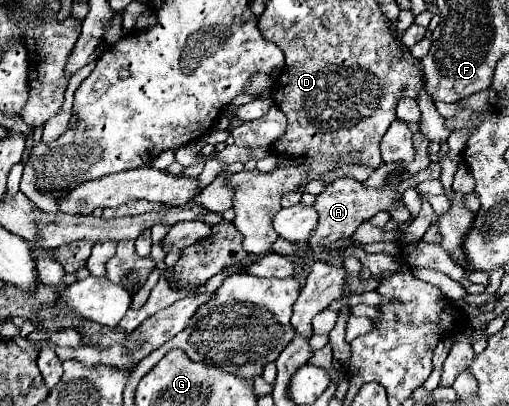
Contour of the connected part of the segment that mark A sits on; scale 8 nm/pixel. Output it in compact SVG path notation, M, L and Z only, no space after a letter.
M431 162L425 170L415 174L414 177L410 177L406 183L400 183L394 189L390 189L388 185L384 185L384 187L364 187L360 181L356 181L352 177L342 177L342 179L336 179L332 183L326 183L324 191L320 195L316 195L314 209L318 211L318 225L316 225L316 229L314 229L312 237L310 237L310 245L312 247L316 247L316 245L330 245L336 239L350 237L360 223L368 221L370 217L374 217L380 211L388 211L391 219L397 223L406 223L410 217L410 212L406 206L404 207L403 203L398 202L396 193L404 191L406 187L412 187L412 185L415 187L426 180L439 179L441 173L440 163Z

